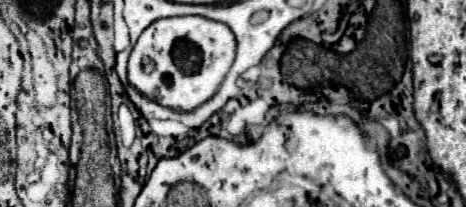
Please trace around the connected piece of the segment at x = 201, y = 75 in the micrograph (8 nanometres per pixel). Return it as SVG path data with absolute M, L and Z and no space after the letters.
M202 16L162 18L150 24L138 38L128 60L128 82L142 96L164 104L164 108L192 112L192 108L208 102L218 92L234 60L234 52L234 34L220 22Z

